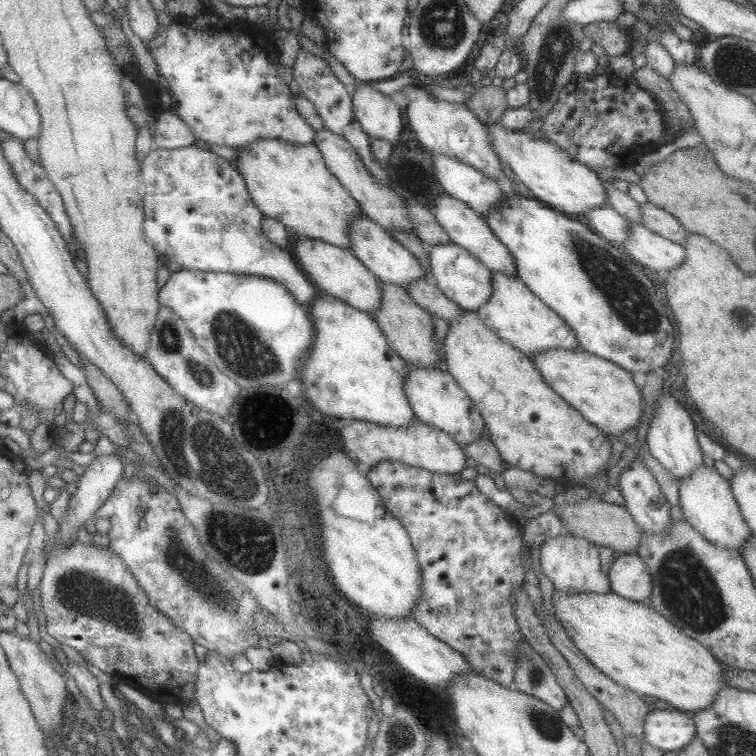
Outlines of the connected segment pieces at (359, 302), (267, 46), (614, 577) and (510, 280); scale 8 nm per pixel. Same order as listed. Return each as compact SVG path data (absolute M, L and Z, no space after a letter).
M306 236L300 237L300 241L294 244L291 251L323 293L330 293L334 297L373 315L382 308L384 281L378 274L372 272L372 269L368 268L368 265L364 264L364 261L360 260L352 249L341 248L336 244L329 244L323 240Z
M208 8L206 12L198 14L198 16L181 15L175 16L174 22L170 26L163 26L160 24L160 32L154 40L147 43L148 49L151 51L155 61L157 62L160 74L169 82L171 92L173 93L173 100L177 101L178 107L176 108L177 114L192 128L194 135L208 144L213 143L216 145L233 147L235 149L244 149L249 145L258 143L267 139L281 139L285 142L294 145L307 146L310 144L317 144L319 132L312 124L306 121L306 118L300 113L298 107L298 96L292 92L290 83L285 82L278 75L279 54L275 52L277 48L276 42L273 41L272 34L265 33L263 28L257 26L255 22L242 18L228 19L219 16L214 9Z
M622 553L615 558L608 572L611 589L617 596L638 603L651 598L653 582L648 565L636 553Z
M492 271L492 297L476 312L480 320L502 340L529 357L556 348L574 350L580 346L572 327L544 304L544 301L540 300L518 276L506 276L504 272Z

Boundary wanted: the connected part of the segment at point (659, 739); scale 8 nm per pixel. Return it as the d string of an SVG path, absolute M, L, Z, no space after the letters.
M665 708L648 712L644 733L650 745L670 752L690 744L697 736L697 729L693 714Z

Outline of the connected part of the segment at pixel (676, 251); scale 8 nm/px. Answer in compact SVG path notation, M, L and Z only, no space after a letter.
M638 222L630 224L630 236L622 244L638 264L652 270L672 270L686 259L686 248L652 232Z

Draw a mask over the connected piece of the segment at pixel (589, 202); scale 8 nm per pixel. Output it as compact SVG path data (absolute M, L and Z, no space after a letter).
M499 122L488 125L488 128L498 159L515 173L517 184L524 186L538 200L552 204L552 208L556 208L558 212L574 214L574 216L586 215L586 212L607 203L606 191L597 172L573 159L556 144L548 143L543 138L535 138L533 134L525 134L521 132L522 130L507 130Z

